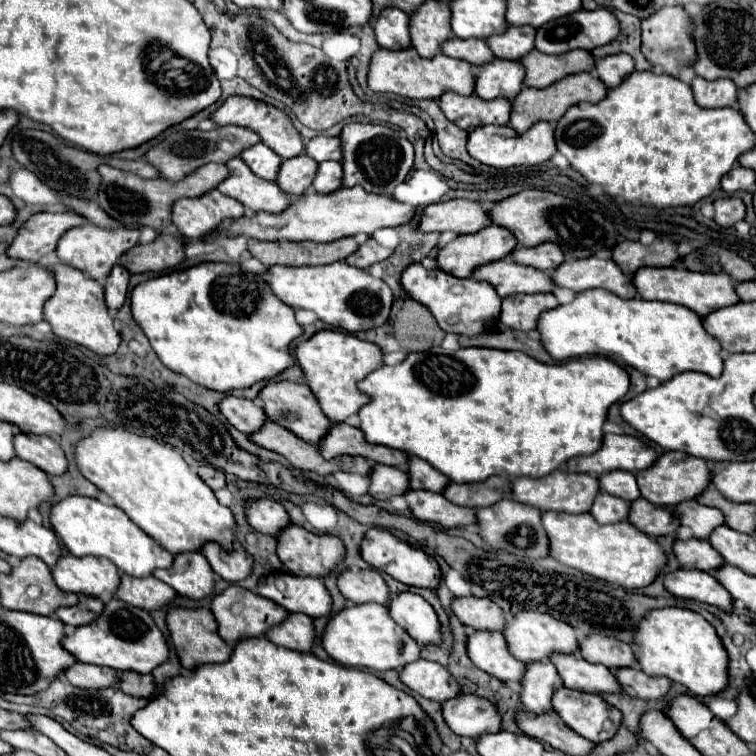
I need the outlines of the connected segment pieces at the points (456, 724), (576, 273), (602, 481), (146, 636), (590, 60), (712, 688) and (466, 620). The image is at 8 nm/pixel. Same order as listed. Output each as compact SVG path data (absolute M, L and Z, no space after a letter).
M461 694L443 702L443 718L459 736L479 738L487 732L501 732L501 712L481 696Z
M581 258L573 262L563 262L561 268L551 276L557 286L569 288L573 292L583 292L589 288L603 288L619 298L633 298L637 292L629 280L617 268L613 260L599 260L599 258Z
M611 470L611 472L603 474L603 476L599 476L597 480L599 480L599 486L601 486L603 492L613 494L617 498L623 498L627 502L637 500L641 496L639 486L635 482L635 474L631 474L631 472Z
M111 598L105 604L103 614L95 622L69 630L69 634L63 638L63 648L69 650L79 662L109 666L121 672L133 670L139 674L151 674L153 668L169 660L169 646L165 634L157 628L151 614L119 598Z
M533 50L521 60L521 64L527 70L525 84L531 88L547 88L571 74L595 70L595 58L587 50L571 50L559 56Z
M659 608L649 612L637 630L635 642L639 644L639 666L649 676L667 676L673 682L679 682L691 690L695 696L715 696L723 692L729 686L729 654L717 636L715 628L697 612L691 612L687 608Z
M455 598L453 600L453 612L457 618L473 630L489 630L489 632L501 632L505 628L505 614L503 610L487 598Z

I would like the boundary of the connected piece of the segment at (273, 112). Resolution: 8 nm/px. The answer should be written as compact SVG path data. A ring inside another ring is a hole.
M229 96L211 114L211 120L217 126L235 124L235 126L243 126L243 128L249 128L249 130L257 132L259 138L261 138L261 142L265 146L269 146L273 152L277 152L281 158L293 158L293 156L297 156L297 154L303 152L303 140L301 140L299 132L295 130L291 118L287 116L287 112L281 110L281 108L277 108L277 106L271 106L267 102L261 102L261 100L255 100L255 98L247 98L247 96Z

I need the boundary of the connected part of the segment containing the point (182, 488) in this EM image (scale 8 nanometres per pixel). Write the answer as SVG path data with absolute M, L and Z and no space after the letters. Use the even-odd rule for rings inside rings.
M99 428L77 444L77 464L87 480L111 496L147 536L173 556L201 552L207 542L215 542L227 552L231 550L235 542L233 512L217 502L213 490L171 446L123 428Z

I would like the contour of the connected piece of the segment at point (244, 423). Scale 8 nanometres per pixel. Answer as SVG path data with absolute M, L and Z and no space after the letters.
M227 394L221 402L219 402L219 412L227 418L227 422L231 426L235 426L239 432L243 434L253 434L255 430L259 430L263 426L263 422L267 420L265 412L253 402L253 400L245 400L245 398L235 398L231 394Z

